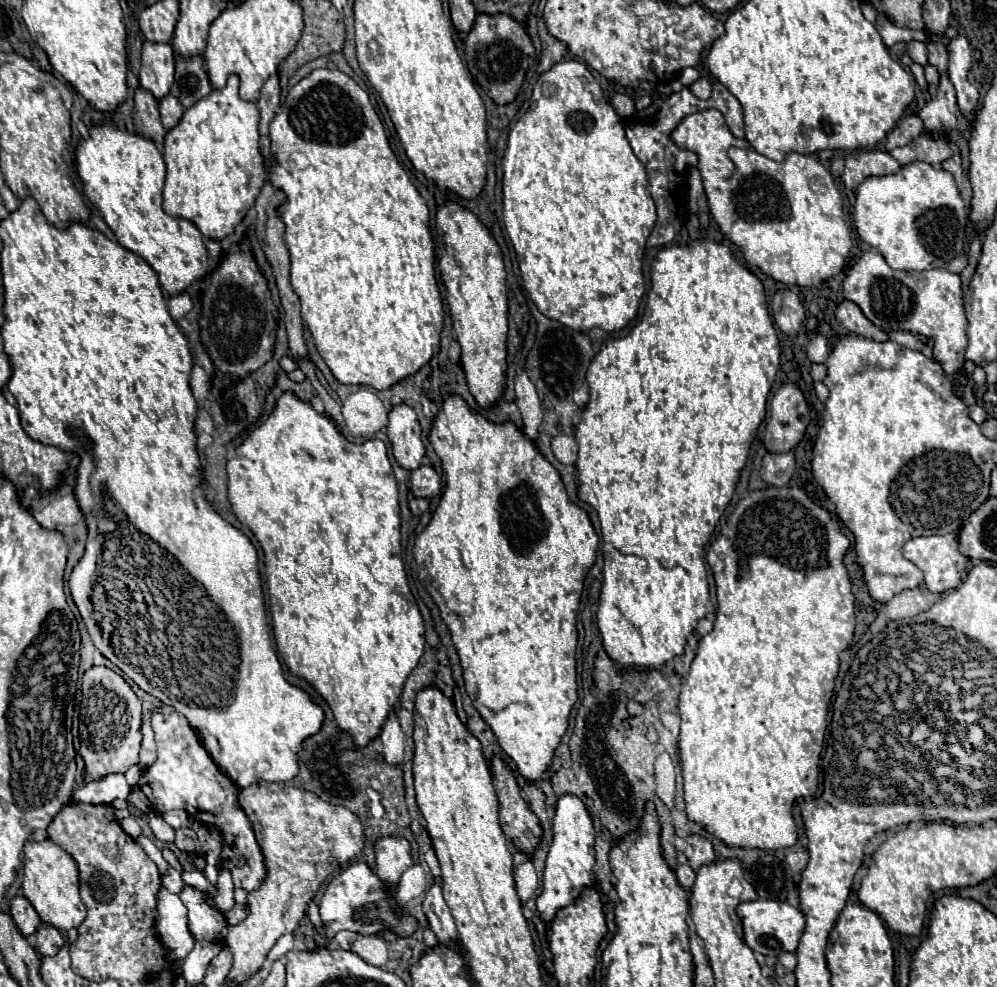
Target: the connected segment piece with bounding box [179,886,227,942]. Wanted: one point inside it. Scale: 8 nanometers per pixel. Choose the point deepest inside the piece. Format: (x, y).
(205, 923)

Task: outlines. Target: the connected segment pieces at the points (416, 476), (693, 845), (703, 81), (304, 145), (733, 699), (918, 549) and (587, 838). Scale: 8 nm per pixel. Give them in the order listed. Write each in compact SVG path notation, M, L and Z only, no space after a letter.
M419 466L411 472L411 492L417 498L433 498L441 492L441 478L431 466Z
M695 834L695 836L687 836L685 842L687 842L685 856L689 858L689 862L695 870L699 870L703 864L711 864L711 860L715 860L715 850L713 850L711 840Z
M699 78L697 82L693 82L693 84L689 86L689 90L691 90L695 96L699 96L699 100L707 100L707 98L711 96L711 82L709 82L707 78Z
M319 68L313 70L309 76L305 76L299 84L295 84L283 106L281 112L273 118L269 126L269 138L271 138L271 172L269 182L271 186L285 192L287 200L277 208L281 222L285 224L285 244L291 254L291 286L301 302L301 318L307 324L315 348L333 372L333 376L341 384L369 384L377 390L391 388L395 382L407 378L409 374L415 374L421 366L425 366L437 352L439 352L439 340L441 340L441 328L443 328L443 302L435 278L435 246L429 232L429 210L417 188L411 184L407 172L397 162L389 140L385 136L383 124L367 96L367 92L347 74L341 70L329 70Z
M799 486L753 490L741 498L729 516L727 524L721 528L719 538L711 544L707 552L707 562L715 576L717 594L717 618L713 630L701 638L691 670L683 682L679 696L681 714L681 734L679 734L679 760L685 782L685 812L689 820L703 824L713 836L723 840L727 846L741 848L789 848L797 842L797 828L791 816L793 802L798 796L814 796L818 790L819 765L827 730L827 712L833 698L835 678L839 672L839 652L843 652L853 640L855 632L855 596L851 592L851 580L843 558L851 546L851 540L841 532L841 526L831 518L831 514L815 504L809 494Z
M955 534L911 538L903 546L903 556L923 570L927 590L939 594L961 582L961 574L969 562L957 550Z
M563 796L557 800L553 818L553 842L547 854L543 872L543 892L537 898L537 912L545 924L555 918L555 912L573 904L585 886L591 886L591 870L595 864L595 828L585 804L577 796Z

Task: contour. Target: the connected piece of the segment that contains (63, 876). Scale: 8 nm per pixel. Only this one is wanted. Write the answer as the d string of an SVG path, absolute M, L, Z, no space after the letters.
M53 840L27 842L25 844L25 876L23 876L23 896L35 906L43 922L69 930L77 928L85 920L85 904L79 898L79 872L75 860Z

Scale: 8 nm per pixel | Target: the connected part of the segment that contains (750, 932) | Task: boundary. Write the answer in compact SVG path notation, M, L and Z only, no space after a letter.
M753 900L741 902L737 906L737 916L743 922L743 940L745 944L763 956L779 956L783 952L795 952L799 944L799 936L805 928L805 916L799 908L789 906L787 902L777 900Z

